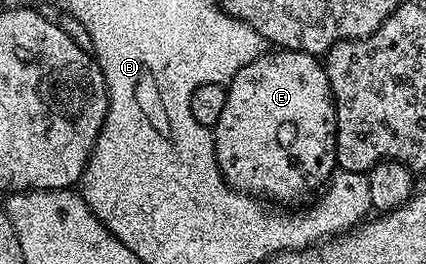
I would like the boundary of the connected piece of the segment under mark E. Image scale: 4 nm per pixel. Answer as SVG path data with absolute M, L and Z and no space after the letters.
M268 50L250 62L250 66L242 66L226 87L226 106L214 129L216 161L225 182L238 192L247 192L249 196L265 196L269 201L288 204L284 206L295 205L292 204L295 200L307 201L313 194L319 193L338 168L336 103L332 101L323 63L308 52Z

